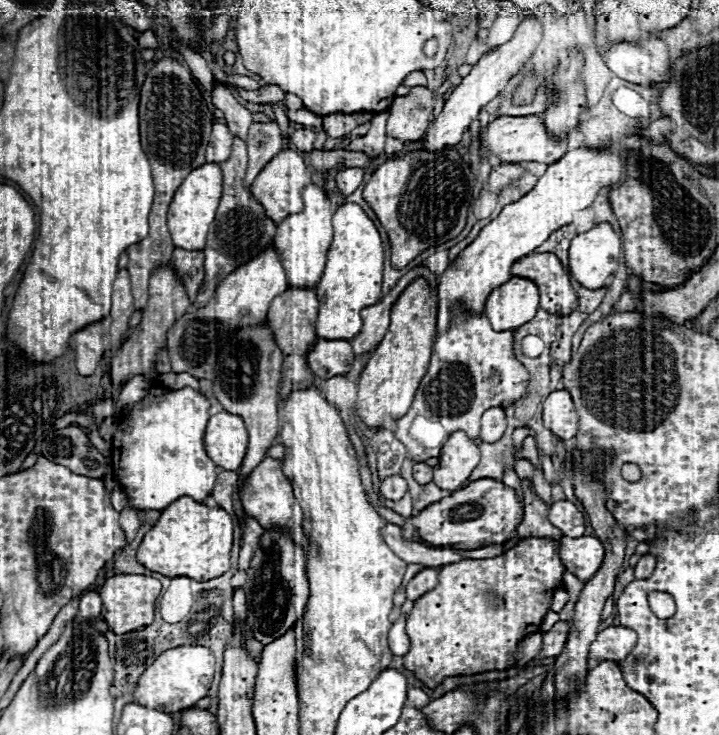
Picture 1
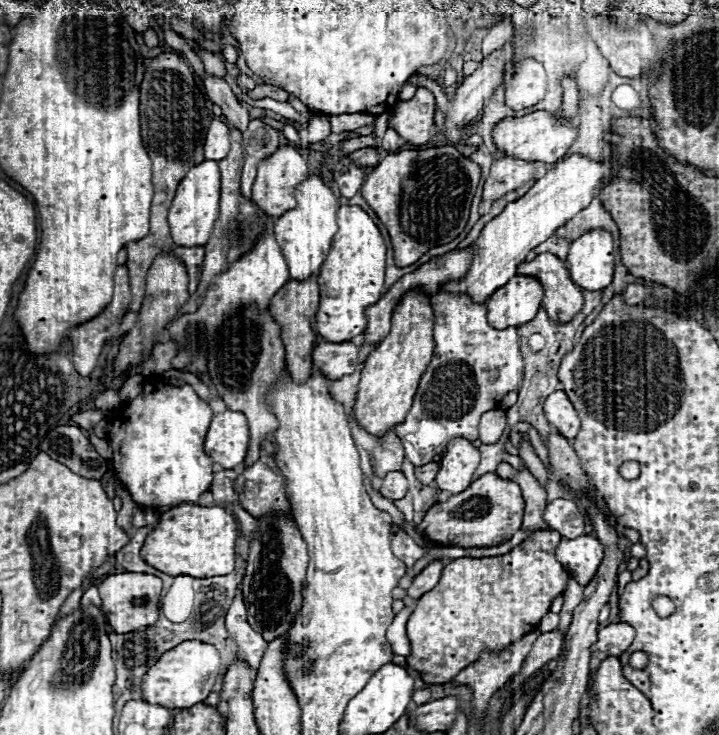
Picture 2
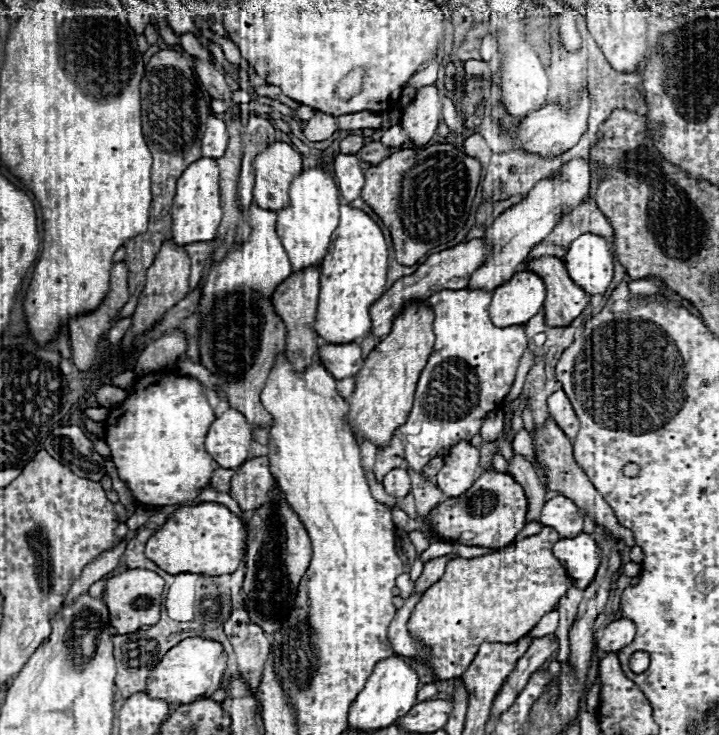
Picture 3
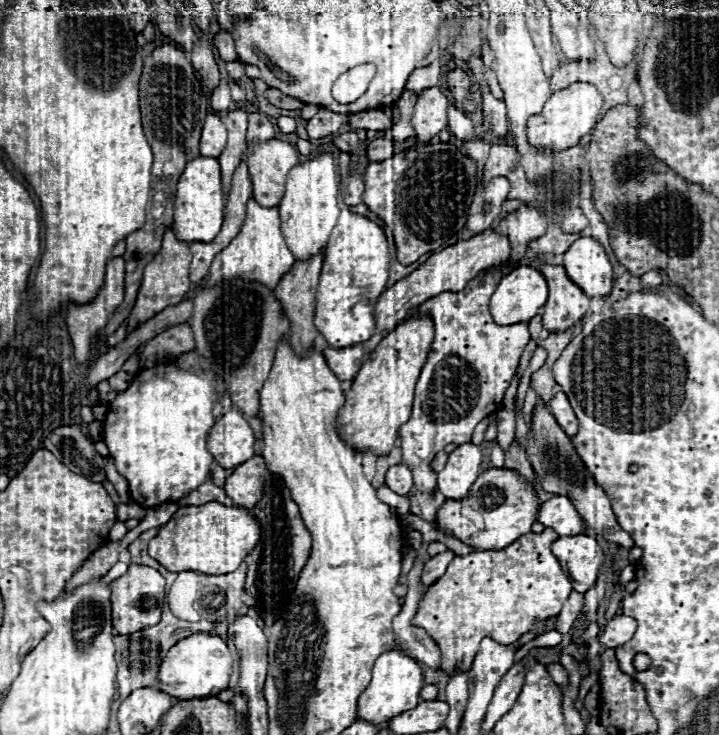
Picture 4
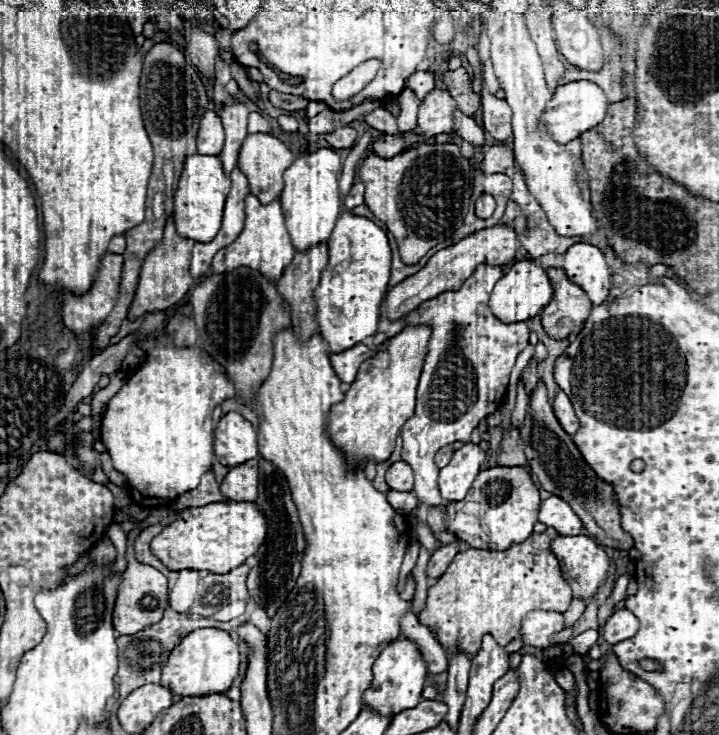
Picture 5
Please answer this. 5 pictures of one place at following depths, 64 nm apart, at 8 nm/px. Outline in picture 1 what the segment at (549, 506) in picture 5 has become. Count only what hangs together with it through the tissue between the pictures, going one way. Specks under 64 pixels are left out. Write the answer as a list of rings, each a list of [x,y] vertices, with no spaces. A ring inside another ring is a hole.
[[[568,500],[552,502],[548,508],[548,520],[564,536],[582,536],[584,534],[584,514]]]

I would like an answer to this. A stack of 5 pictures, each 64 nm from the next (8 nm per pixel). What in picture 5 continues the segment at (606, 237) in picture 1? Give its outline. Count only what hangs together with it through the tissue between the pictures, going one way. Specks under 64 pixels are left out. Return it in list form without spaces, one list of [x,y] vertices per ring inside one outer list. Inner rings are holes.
[[[580,242],[568,248],[564,254],[564,272],[578,284],[592,304],[604,304],[610,292],[610,268],[600,248]]]

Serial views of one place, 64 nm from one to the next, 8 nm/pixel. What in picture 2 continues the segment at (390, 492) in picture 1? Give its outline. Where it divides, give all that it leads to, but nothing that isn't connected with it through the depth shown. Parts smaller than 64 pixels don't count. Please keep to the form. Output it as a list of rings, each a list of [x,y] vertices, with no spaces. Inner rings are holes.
[[[388,472],[382,480],[382,488],[380,488],[380,494],[384,498],[390,498],[390,500],[400,500],[404,498],[408,492],[408,480],[404,478],[402,472]]]

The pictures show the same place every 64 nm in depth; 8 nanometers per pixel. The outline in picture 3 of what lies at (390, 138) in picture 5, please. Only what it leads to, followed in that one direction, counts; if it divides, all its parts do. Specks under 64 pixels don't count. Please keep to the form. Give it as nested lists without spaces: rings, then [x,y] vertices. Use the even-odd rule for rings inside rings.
[[[370,142],[370,144],[366,144],[356,156],[358,156],[360,160],[368,162],[368,164],[378,164],[378,162],[382,162],[384,158],[390,156],[390,148],[384,146],[382,142]]]

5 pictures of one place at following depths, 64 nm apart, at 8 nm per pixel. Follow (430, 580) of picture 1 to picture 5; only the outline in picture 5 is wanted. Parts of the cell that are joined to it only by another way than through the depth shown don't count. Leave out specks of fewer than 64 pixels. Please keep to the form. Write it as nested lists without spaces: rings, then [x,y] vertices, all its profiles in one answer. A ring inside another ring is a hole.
[[[456,538],[454,542],[436,548],[434,554],[432,554],[432,558],[430,558],[430,562],[428,562],[428,568],[426,568],[428,578],[438,578],[438,576],[442,576],[442,572],[450,566],[450,560],[454,560],[454,556],[462,550],[462,544],[464,544],[464,542]]]

